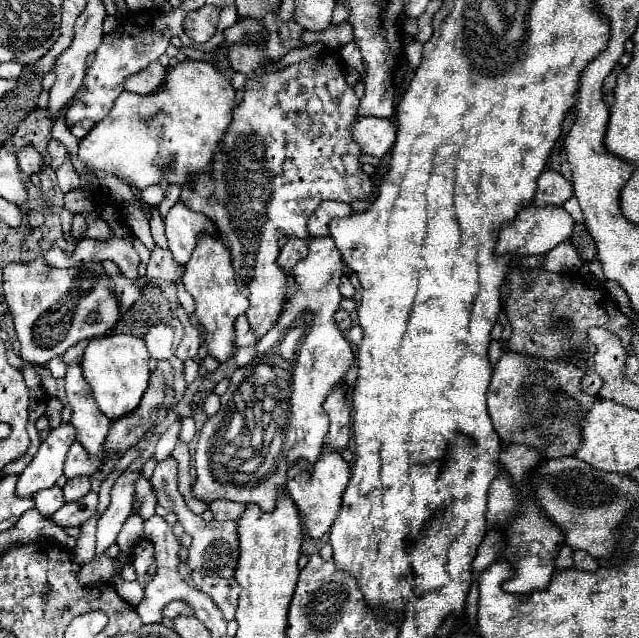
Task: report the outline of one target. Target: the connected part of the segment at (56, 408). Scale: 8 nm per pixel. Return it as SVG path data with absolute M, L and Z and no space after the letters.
M53 397L53 399L49 399L49 403L47 403L47 417L49 417L49 427L45 429L45 431L41 431L39 435L41 435L41 439L45 439L53 429L57 429L59 425L61 425L61 409L63 409L63 403L57 399L57 397Z

